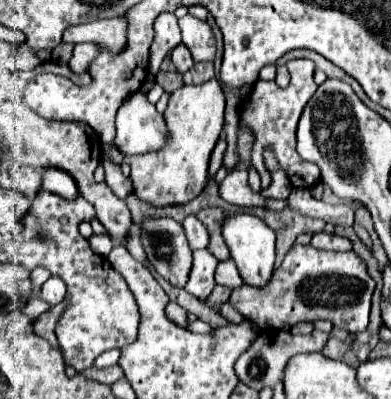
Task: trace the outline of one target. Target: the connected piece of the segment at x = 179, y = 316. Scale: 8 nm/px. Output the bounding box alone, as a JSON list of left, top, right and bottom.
[166,302,188,328]

